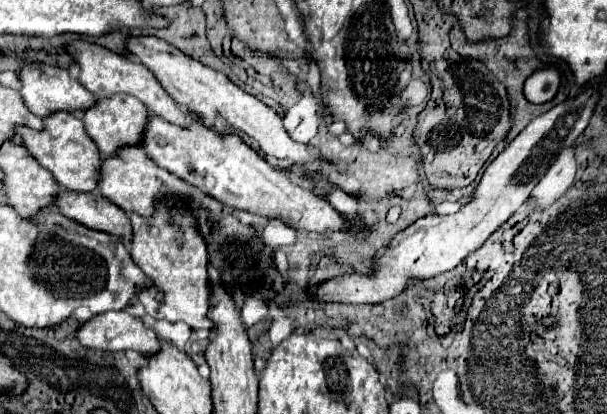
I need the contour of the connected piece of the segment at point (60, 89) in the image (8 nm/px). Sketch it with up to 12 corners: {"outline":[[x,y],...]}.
{"outline":[[25,62],[21,96],[39,118],[97,102],[57,66]]}

